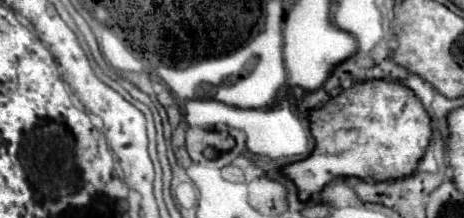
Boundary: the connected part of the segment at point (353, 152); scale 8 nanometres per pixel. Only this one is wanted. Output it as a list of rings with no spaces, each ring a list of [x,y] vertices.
[[[369,80],[355,84],[329,100],[323,108],[313,110],[311,132],[317,140],[313,154],[283,170],[297,184],[303,202],[335,178],[343,176],[375,180],[411,176],[425,156],[433,128],[427,110],[411,88],[399,82]]]

